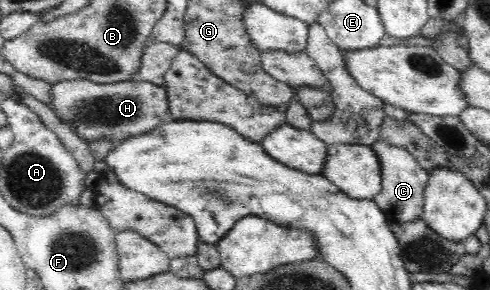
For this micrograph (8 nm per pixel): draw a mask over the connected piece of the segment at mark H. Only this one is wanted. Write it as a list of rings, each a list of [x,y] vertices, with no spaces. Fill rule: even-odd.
[[[74,78],[53,83],[51,88],[53,110],[71,129],[84,140],[111,138],[121,142],[154,130],[169,119],[168,97],[163,86],[136,81],[103,85],[88,78]]]

